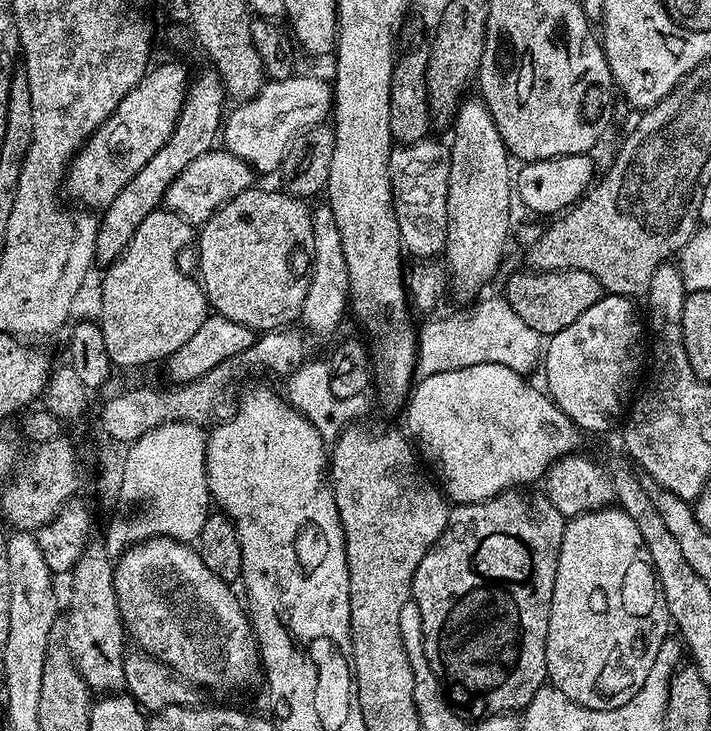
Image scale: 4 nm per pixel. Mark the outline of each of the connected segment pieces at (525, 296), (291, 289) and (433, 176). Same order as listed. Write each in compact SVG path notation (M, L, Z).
M523 270L516 272L502 289L504 299L514 306L518 318L527 322L533 330L538 330L541 338L550 338L558 334L558 330L566 330L570 322L578 319L580 312L585 312L594 302L598 302L602 289L594 274L582 270L566 270L565 272L541 272L539 270Z
M253 186L246 189L242 194L230 198L230 202L222 205L210 219L198 228L198 243L195 245L196 256L200 259L200 276L198 283L204 289L204 296L207 298L211 311L217 316L230 318L230 322L238 322L242 326L252 329L257 334L275 332L281 328L289 327L293 322L299 321L302 302L306 302L306 290L308 279L312 273L312 251L314 250L314 226L312 225L313 209L307 208L305 201L298 196L290 196L283 190L271 192L268 188Z
M432 139L393 147L388 163L400 243L409 257L424 262L439 257L446 246L446 194L452 161L449 145Z

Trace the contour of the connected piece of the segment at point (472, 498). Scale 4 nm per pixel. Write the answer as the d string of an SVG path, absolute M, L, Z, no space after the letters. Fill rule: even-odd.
M486 362L482 366L462 366L462 370L430 374L411 389L406 400L407 435L414 441L423 463L434 476L436 471L435 479L453 505L477 504L517 486L532 486L535 480L536 483L543 481L555 460L573 455L579 449L576 447L582 437L581 429L552 401L547 391L540 389L539 392L528 380L531 379L510 370L510 366Z

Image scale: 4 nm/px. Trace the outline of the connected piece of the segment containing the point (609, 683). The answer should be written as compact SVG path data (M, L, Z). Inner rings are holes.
M619 506L600 508L596 512L587 512L581 516L573 516L565 523L562 546L558 554L558 570L554 582L554 594L550 606L550 622L546 634L546 670L551 687L566 694L568 700L574 701L583 708L594 710L610 710L618 706L626 706L638 690L642 690L642 682L646 682L646 674L650 674L650 666L654 666L654 658L658 658L658 650L664 640L670 636L670 617L664 601L664 592L660 589L660 579L650 562L650 554L646 550L646 542L642 542L642 534L638 534L638 526L634 526L630 514L626 514Z

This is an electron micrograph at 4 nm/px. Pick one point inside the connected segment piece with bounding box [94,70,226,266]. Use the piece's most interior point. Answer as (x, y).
(199, 124)

